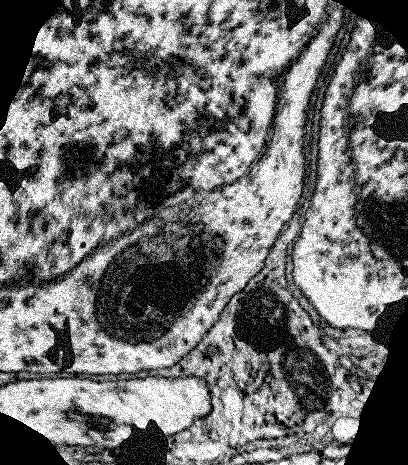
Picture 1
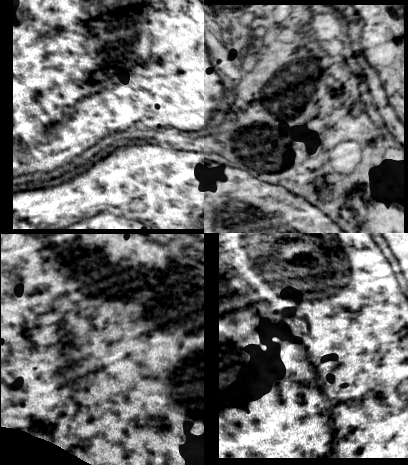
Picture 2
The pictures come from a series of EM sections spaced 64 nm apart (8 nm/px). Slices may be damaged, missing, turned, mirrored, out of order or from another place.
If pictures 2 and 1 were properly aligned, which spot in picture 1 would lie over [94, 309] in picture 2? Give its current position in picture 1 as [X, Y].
[186, 103]

